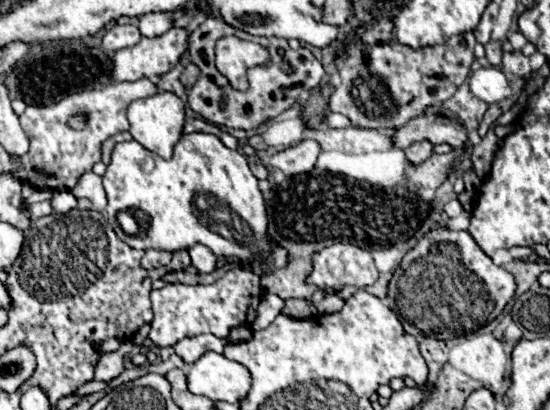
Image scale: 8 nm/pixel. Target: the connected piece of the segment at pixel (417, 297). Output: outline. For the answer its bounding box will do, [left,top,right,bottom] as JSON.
[388,228,516,340]

